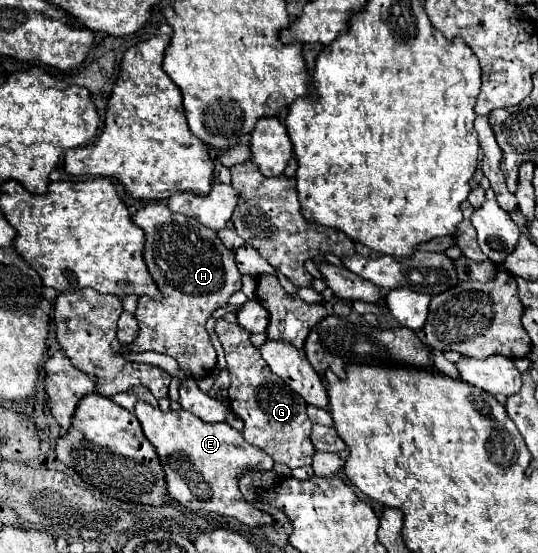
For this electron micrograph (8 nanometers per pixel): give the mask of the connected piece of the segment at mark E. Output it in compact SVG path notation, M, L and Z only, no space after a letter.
M137 401L133 413L137 415L147 441L159 455L165 471L167 495L175 503L181 503L187 509L207 511L207 515L217 513L221 517L233 519L237 519L239 515L253 515L253 523L242 523L249 527L274 523L271 515L249 505L237 487L237 479L243 473L255 469L261 461L263 469L273 469L273 459L267 457L267 453L263 453L261 449L247 445L239 431L231 429L227 423L205 423L185 409L163 413L161 409L151 407L145 401Z

